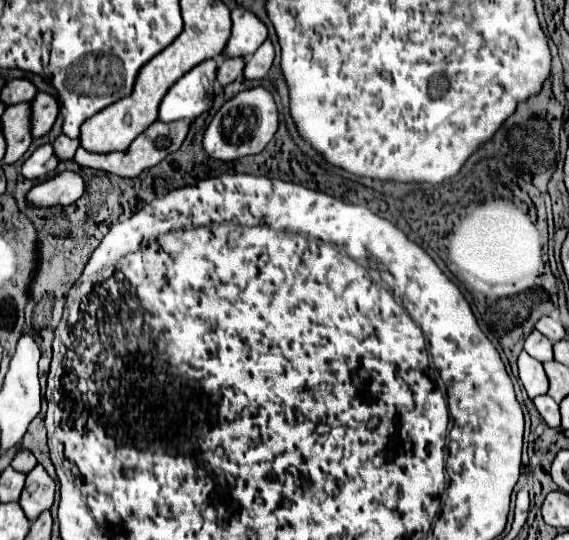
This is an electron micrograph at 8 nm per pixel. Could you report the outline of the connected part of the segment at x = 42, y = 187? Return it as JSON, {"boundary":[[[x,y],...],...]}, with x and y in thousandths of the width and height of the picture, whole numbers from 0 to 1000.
{"boundary":[[[105,317],[95,328],[67,339],[53,357],[49,369],[60,380],[127,380],[134,376],[151,354],[148,328],[134,317]]]}

